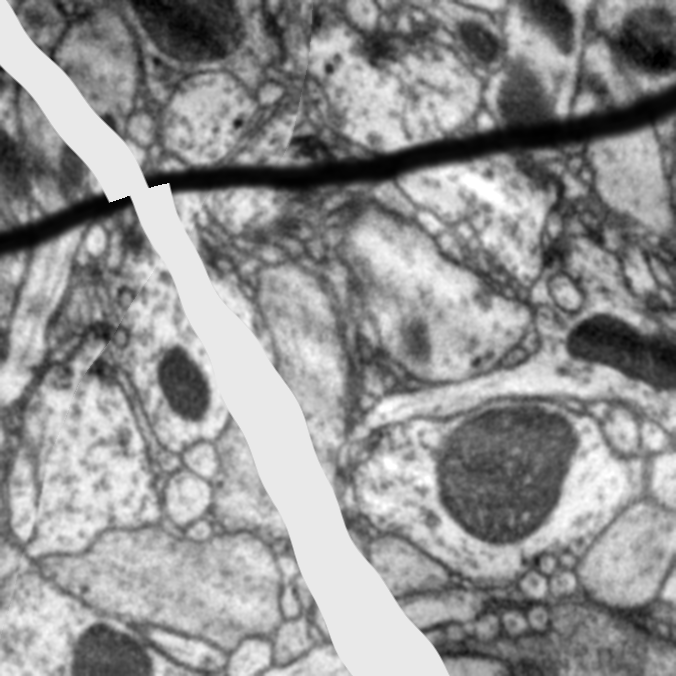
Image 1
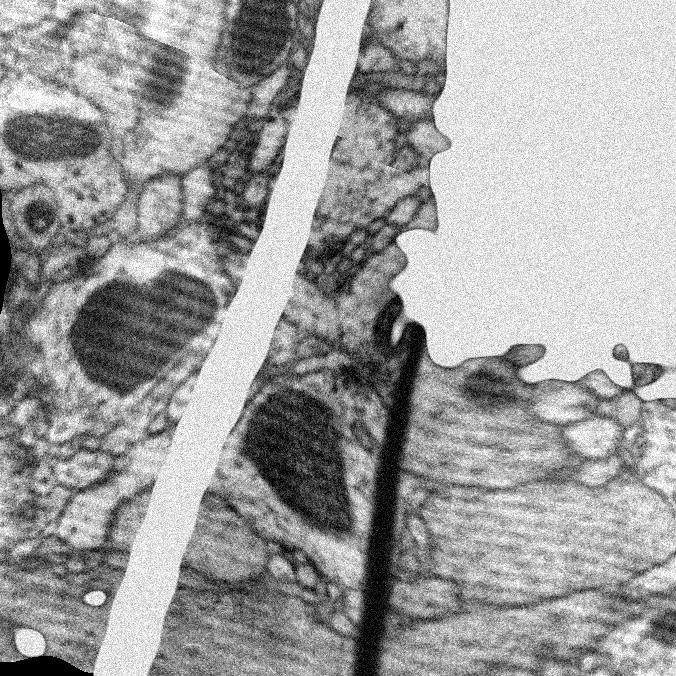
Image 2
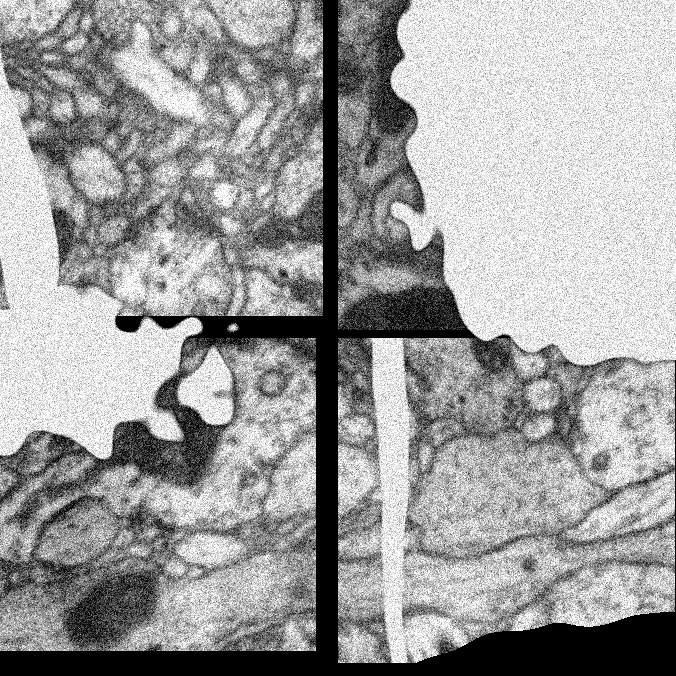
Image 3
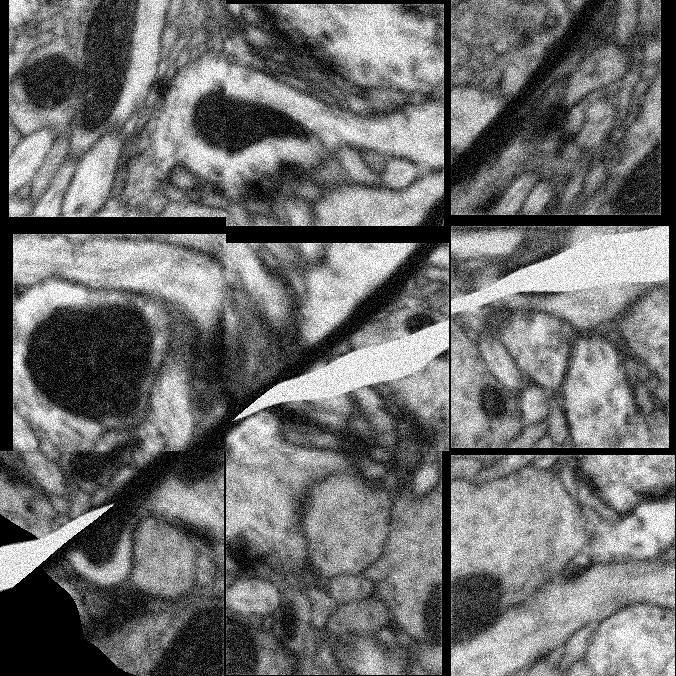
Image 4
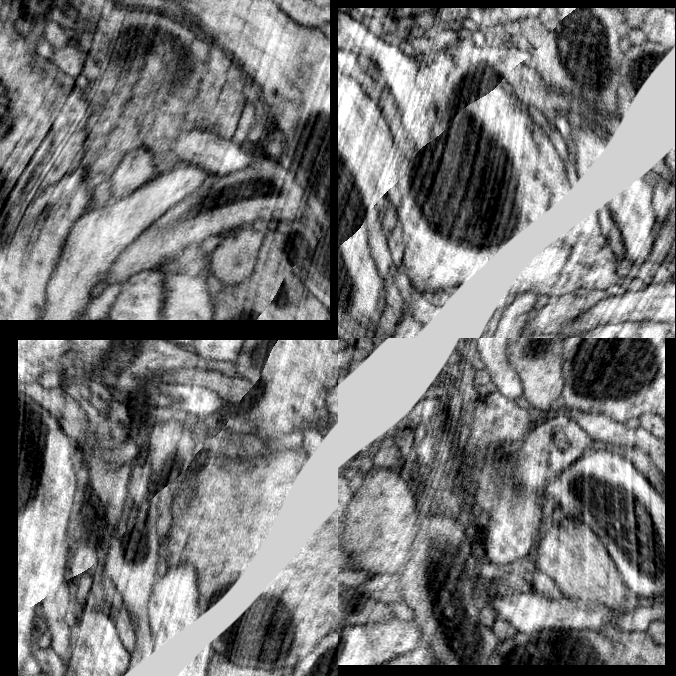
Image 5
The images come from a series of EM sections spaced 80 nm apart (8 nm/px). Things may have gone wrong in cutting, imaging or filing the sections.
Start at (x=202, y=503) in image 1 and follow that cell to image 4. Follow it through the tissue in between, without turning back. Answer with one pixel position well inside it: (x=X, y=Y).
(x=535, y=404)

